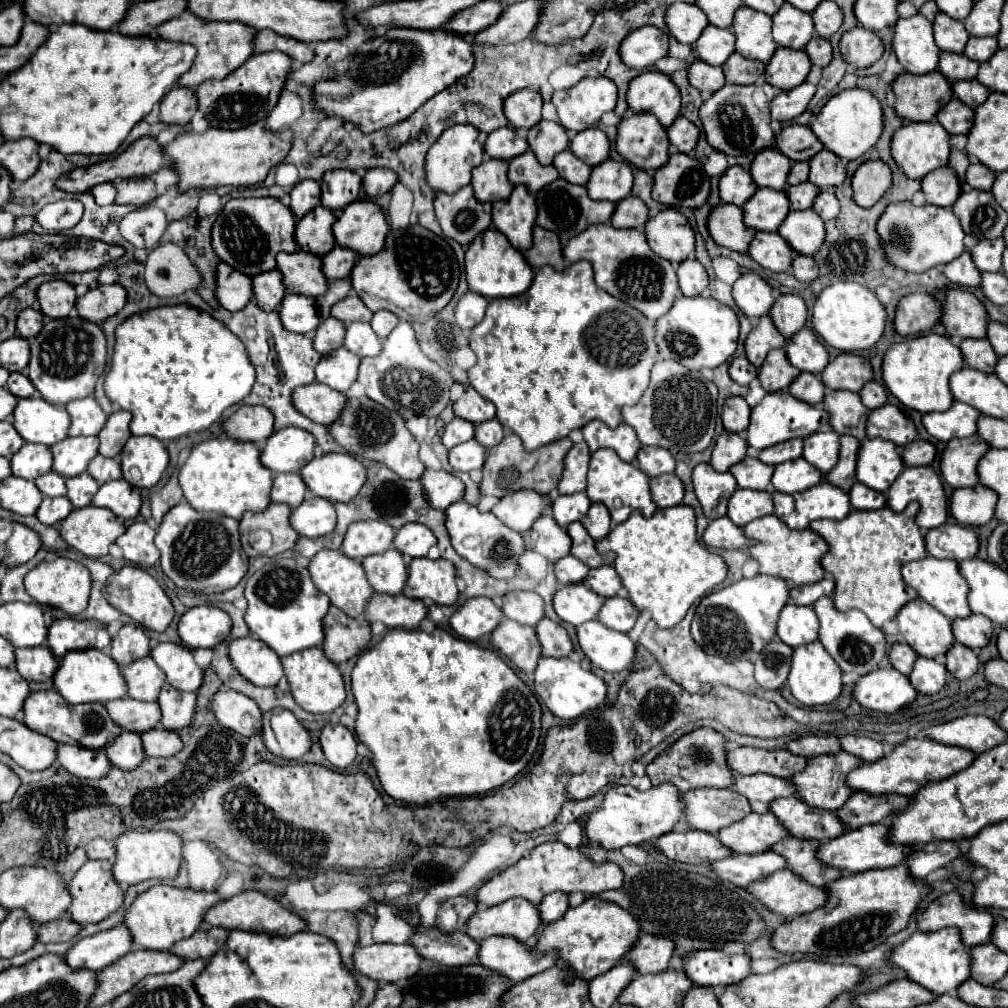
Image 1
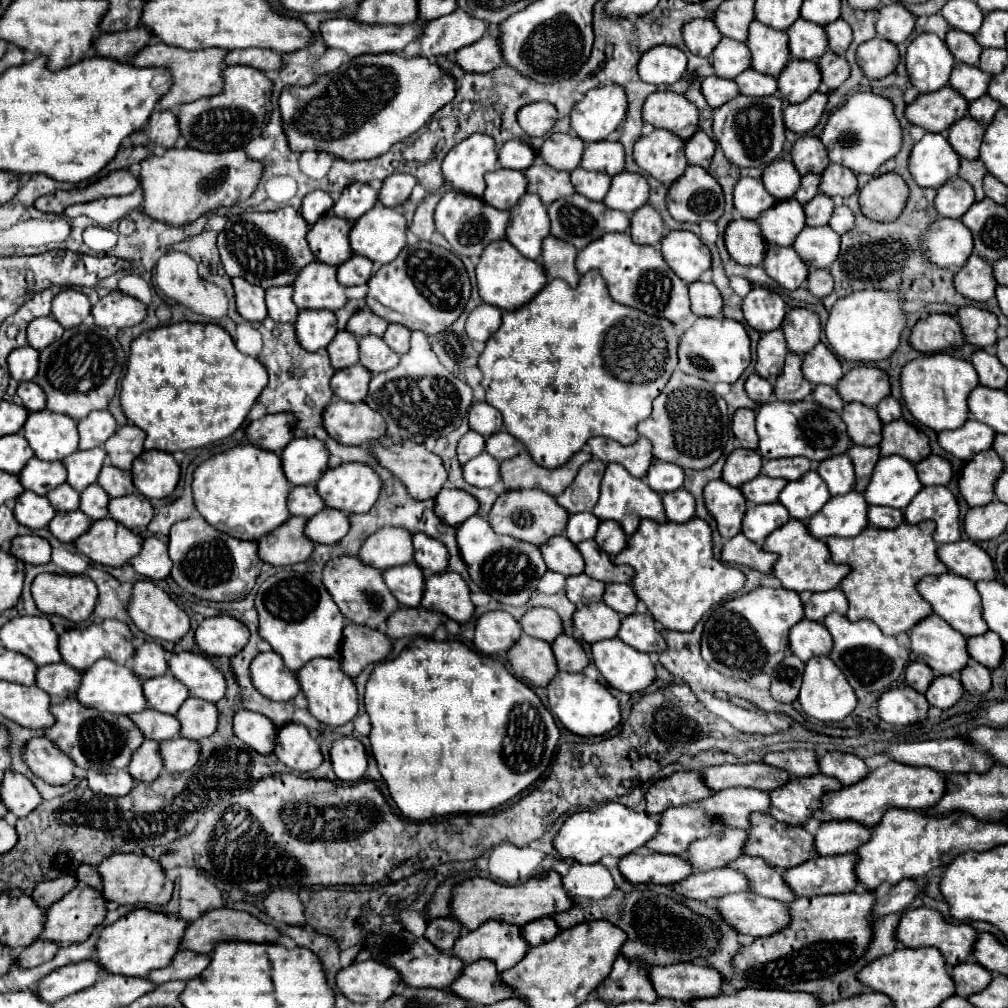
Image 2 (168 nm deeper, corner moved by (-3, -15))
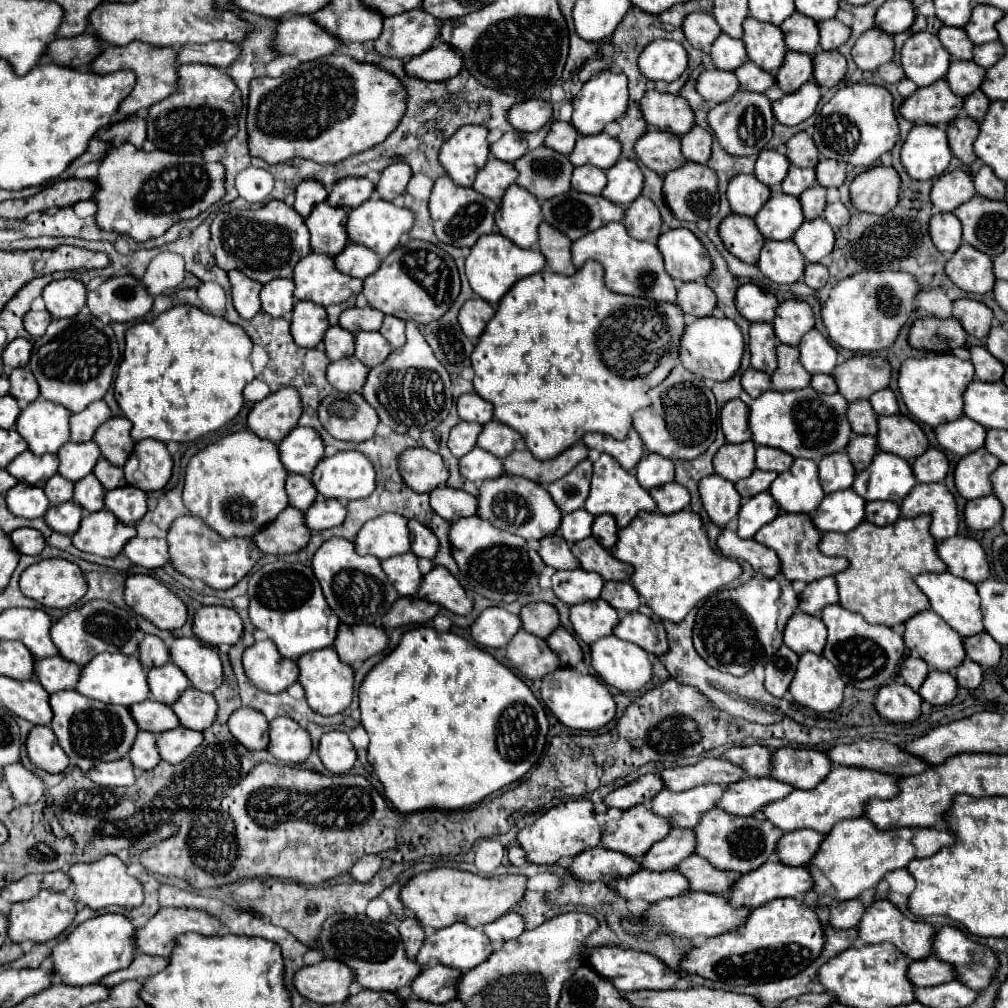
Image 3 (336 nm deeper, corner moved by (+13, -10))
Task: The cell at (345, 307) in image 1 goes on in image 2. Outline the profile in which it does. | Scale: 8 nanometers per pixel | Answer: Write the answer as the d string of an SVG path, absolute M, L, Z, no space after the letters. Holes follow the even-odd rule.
M360 310L356 312L348 324L346 324L346 330L352 332L354 336L362 338L362 336L368 336L368 334L374 334L374 336L382 336L388 328L388 322L378 318L376 314L372 314L370 310Z

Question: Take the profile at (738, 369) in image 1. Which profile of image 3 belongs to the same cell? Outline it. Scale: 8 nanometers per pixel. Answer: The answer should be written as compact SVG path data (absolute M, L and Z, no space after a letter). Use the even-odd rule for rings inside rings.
M746 369L744 375L742 375L742 387L744 387L744 391L746 391L752 399L756 399L756 397L760 397L764 391L768 391L770 385L772 385L770 375L764 373L764 371Z

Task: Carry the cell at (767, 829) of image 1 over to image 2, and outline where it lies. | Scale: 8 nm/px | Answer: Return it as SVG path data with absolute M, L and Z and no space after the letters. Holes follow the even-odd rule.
M726 828L720 836L708 836L692 842L686 860L692 864L694 872L726 868L732 860L744 856L746 842L746 830Z

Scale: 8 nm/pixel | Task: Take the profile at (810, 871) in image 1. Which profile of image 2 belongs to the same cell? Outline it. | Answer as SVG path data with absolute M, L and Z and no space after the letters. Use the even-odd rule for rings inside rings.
M740 856L728 866L742 870L750 880L750 890L758 892L760 896L776 898L786 904L796 900L796 894L784 884L784 872L778 868L772 868L766 860L760 860L754 856Z

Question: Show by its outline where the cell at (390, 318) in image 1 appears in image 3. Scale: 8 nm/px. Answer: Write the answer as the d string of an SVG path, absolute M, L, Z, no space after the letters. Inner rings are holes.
M386 317L384 323L382 323L382 329L380 333L390 341L392 347L402 347L406 343L406 335L404 335L404 327L406 323L402 319L396 319L396 317Z

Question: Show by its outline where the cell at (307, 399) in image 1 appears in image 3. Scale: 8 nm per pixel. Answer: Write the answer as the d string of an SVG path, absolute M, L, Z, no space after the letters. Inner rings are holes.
M360 393L328 395L320 403L318 415L334 439L352 441L354 437L354 443L372 439L380 423L376 409Z

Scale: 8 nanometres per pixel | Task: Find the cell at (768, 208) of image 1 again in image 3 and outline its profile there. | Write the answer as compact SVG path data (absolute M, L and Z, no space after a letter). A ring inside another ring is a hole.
M774 191L770 201L760 209L754 221L766 239L786 241L800 229L800 225L804 223L804 215L798 197Z

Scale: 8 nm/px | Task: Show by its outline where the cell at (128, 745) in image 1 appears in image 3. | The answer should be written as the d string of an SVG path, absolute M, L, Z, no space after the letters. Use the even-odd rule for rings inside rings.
M138 731L138 737L128 753L136 769L152 769L156 767L162 759L156 749L156 735L150 731Z

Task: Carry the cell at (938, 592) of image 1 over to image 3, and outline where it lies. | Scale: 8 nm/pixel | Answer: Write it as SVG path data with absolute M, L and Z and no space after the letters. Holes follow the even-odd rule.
M950 571L944 573L924 573L916 577L916 585L924 591L924 595L930 599L930 607L962 637L978 635L984 631L982 625L982 605L980 605L980 595L976 591L974 583L968 583L966 579L960 579L952 575Z

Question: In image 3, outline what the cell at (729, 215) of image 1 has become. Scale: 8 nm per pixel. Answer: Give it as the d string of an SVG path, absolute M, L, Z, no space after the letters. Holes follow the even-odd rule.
M738 213L728 215L720 225L720 239L744 263L756 263L760 257L760 249L764 245L764 237L756 231L756 223L752 217L744 217Z

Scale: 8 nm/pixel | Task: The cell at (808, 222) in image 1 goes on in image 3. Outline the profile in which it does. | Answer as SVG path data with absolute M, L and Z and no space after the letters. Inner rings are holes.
M820 217L804 221L802 227L796 231L796 235L792 237L792 241L798 245L808 263L816 263L832 253L836 237L832 227Z

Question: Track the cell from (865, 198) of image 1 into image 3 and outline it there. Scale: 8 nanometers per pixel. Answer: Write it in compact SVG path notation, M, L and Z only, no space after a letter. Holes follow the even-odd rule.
M876 165L860 173L850 185L852 205L864 213L884 215L896 203L900 195L900 175L894 167Z

